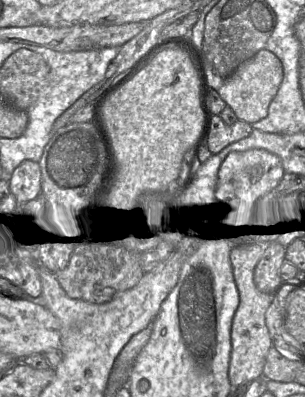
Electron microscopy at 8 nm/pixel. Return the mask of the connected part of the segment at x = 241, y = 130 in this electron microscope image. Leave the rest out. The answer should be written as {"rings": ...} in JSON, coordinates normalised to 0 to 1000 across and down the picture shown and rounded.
{"rings":[[[698,290],[675,363],[695,388],[711,388],[744,365],[816,343],[826,327],[813,307],[780,300],[774,310],[744,315],[721,290]]]}

